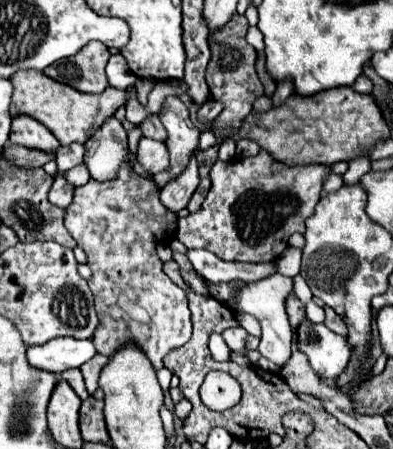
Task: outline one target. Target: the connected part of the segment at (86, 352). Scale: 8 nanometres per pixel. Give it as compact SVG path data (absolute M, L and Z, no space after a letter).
M58 337L42 345L28 345L26 359L34 369L42 369L42 371L60 375L66 369L80 367L82 363L92 359L94 353L96 349L90 339Z

